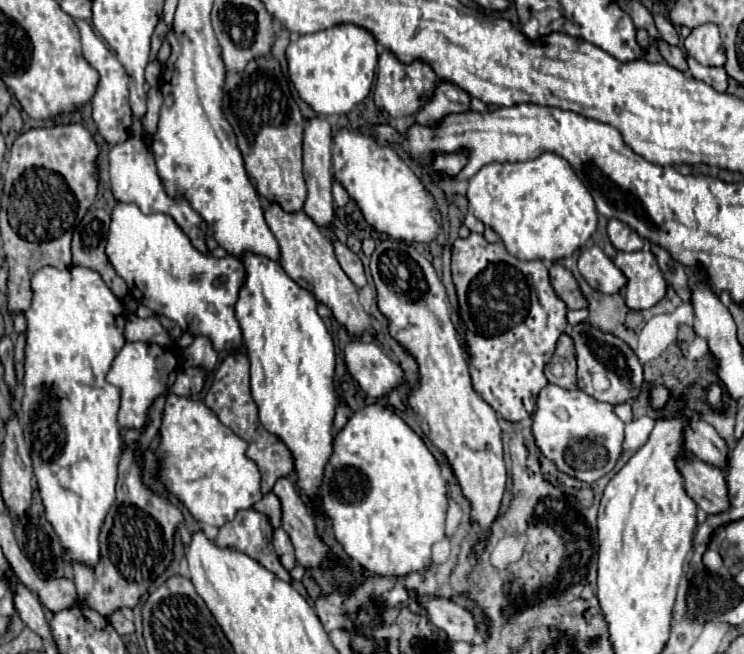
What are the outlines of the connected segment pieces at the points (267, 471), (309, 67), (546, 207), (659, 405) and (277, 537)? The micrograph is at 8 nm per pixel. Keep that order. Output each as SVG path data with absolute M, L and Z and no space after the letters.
M231 353L227 355L221 365L215 371L213 377L213 385L209 387L207 395L205 395L205 405L221 419L221 423L225 423L237 437L241 437L243 441L247 441L247 455L249 459L253 459L263 475L263 493L269 493L275 485L277 479L287 477L289 473L295 471L295 459L289 451L289 447L273 433L269 433L261 421L259 421L259 413L257 413L257 405L251 397L251 389L249 389L249 359L243 353Z
M341 23L325 31L301 35L287 47L289 77L299 97L317 115L343 115L361 103L371 91L377 59L375 37L355 23Z
M543 153L523 163L489 163L469 181L467 199L473 215L491 227L505 243L505 249L517 259L557 261L573 255L597 229L597 209L589 189L575 175L573 167L557 153Z
M653 385L651 389L649 389L649 405L653 407L653 409L665 409L667 405L669 405L669 401L671 401L671 391L667 389L667 387L663 387L663 385Z
M275 529L275 533L273 533L273 547L275 547L283 567L287 571L291 571L295 567L295 551L293 551L289 535L285 535L283 529Z

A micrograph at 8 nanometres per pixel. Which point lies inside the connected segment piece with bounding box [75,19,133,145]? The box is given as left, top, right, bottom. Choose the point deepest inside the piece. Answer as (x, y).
(112, 114)

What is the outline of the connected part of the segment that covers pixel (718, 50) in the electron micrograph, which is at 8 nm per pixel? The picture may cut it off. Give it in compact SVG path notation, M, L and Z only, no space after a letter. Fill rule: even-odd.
M715 23L699 25L685 39L687 55L693 55L699 63L723 67L725 65L725 47L719 37L719 27Z

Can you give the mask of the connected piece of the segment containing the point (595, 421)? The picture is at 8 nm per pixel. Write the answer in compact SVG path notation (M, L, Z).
M553 383L545 385L539 391L531 419L535 445L557 471L569 477L593 483L607 475L621 455L625 423L613 413L613 405L601 403L581 389L563 389Z

